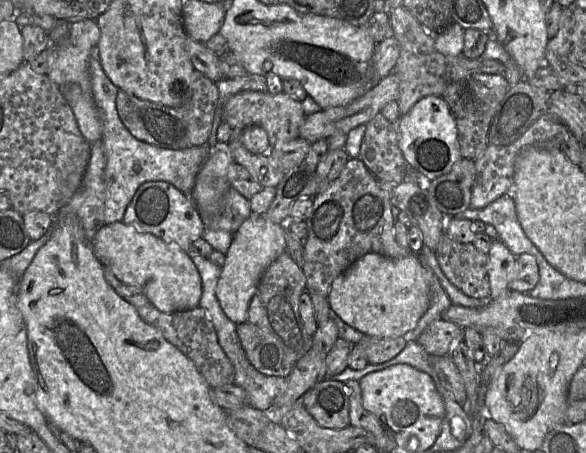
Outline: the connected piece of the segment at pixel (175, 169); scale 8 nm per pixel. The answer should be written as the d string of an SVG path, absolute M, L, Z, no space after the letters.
M97 47L97 55L93 55L90 59L89 63L89 71L90 71L90 80L92 85L92 96L94 102L97 106L99 116L102 120L103 124L103 136L102 142L104 145L104 152L106 156L106 168L104 173L105 180L105 211L104 211L104 223L105 225L123 221L123 217L125 214L125 210L129 203L131 202L135 192L145 182L148 181L165 181L172 185L174 185L177 189L179 189L182 193L187 195L188 197L192 197L192 191L195 187L196 177L200 172L202 166L205 161L208 159L209 155L212 153L213 147L218 143L217 140L217 130L219 124L221 123L222 114L224 110L224 106L226 102L235 94L243 91L258 91L258 92L268 92L266 78L257 75L247 75L242 78L234 78L227 79L223 78L220 81L215 82L219 91L219 99L217 102L216 112L214 115L214 120L212 123L212 129L210 132L210 136L208 139L208 144L204 144L201 146L193 146L191 148L185 148L180 150L174 149L166 149L161 148L155 145L151 145L136 139L124 126L122 123L117 107L116 107L116 97L119 91L119 88L112 83L112 81L105 74L101 62L98 58L98 47Z

